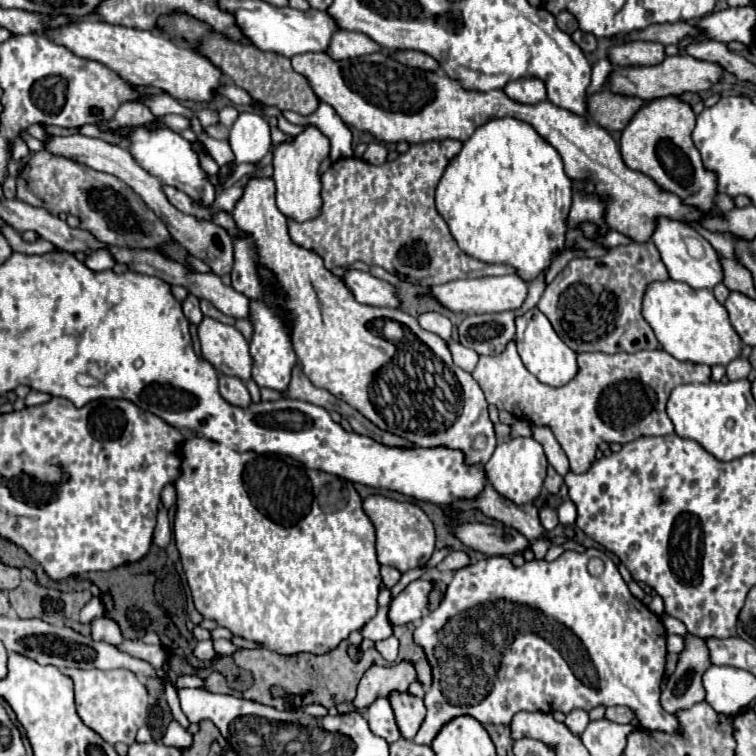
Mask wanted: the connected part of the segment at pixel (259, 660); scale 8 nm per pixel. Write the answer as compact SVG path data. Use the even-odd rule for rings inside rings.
M339 644L333 652L323 654L323 656L313 656L313 654L299 654L299 656L279 656L275 652L263 650L263 648L239 648L237 652L233 652L233 662L241 668L247 670L253 676L253 684L247 690L235 690L233 686L229 686L229 682L225 680L223 674L219 672L211 672L205 682L203 688L211 690L215 694L233 694L237 698L247 698L265 706L273 706L277 710L303 710L309 704L321 704L325 708L337 706L341 702L351 702L355 698L355 690L357 684L361 680L361 676L373 666L373 664L381 664L381 666L389 666L389 662L375 650L365 650L363 658L359 662L353 662L347 654L347 644ZM271 686L281 686L285 690L285 694L275 700L271 696Z

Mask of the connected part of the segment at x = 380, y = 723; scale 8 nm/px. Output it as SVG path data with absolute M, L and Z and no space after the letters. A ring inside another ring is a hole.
M377 698L365 712L365 718L369 722L369 728L375 736L381 736L385 738L389 744L399 740L401 734L399 734L399 728L395 724L395 716L393 716L393 710L391 710L391 704L387 698Z

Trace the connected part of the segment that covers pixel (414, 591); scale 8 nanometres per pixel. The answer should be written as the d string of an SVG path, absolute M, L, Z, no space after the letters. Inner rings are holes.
M419 578L411 582L401 594L397 594L389 604L389 622L393 626L405 626L417 622L421 612L427 608L427 594L431 592L433 584L427 578Z

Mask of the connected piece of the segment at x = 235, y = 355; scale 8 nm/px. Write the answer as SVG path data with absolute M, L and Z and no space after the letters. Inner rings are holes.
M203 318L199 324L201 354L221 374L235 376L243 382L251 380L253 358L249 354L249 342L235 326L221 324L213 318Z

